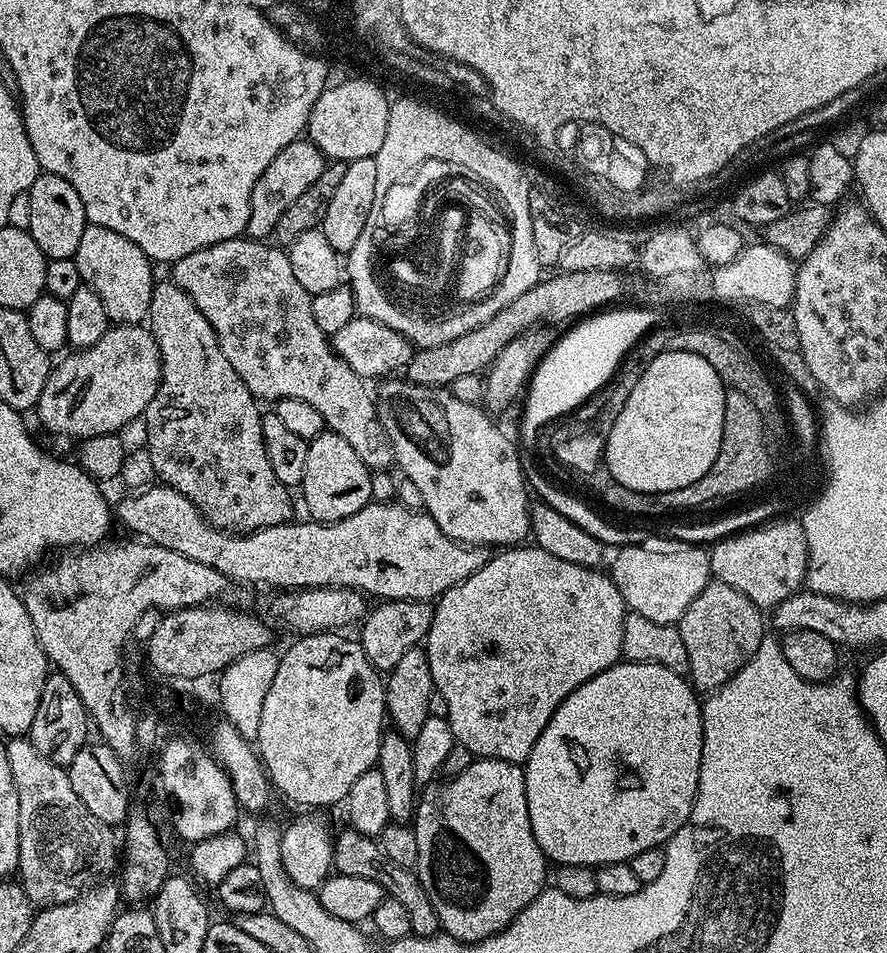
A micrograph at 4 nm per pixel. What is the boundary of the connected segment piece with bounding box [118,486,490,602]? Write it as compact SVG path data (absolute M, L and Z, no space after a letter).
M149 486L143 490L137 491L135 494L128 494L124 501L120 504L120 512L118 508L118 520L129 528L129 533L135 534L137 537L143 538L149 544L157 544L158 546L166 546L166 550L178 550L178 554L186 554L186 558L194 558L194 562L202 562L211 568L217 568L222 575L227 576L229 581L236 580L253 580L256 584L277 584L275 587L280 590L295 590L298 588L354 588L357 591L369 594L371 596L380 596L381 601L386 600L426 600L435 601L446 590L450 590L454 586L458 586L466 578L470 578L470 574L482 567L485 562L490 559L490 552L484 546L469 546L460 544L456 540L452 540L444 533L443 530L434 522L434 518L428 515L427 511L417 510L414 508L405 508L399 502L377 503L370 502L362 510L358 510L358 514L350 514L350 518L342 518L335 524L321 524L319 522L307 522L308 524L296 524L297 522L289 522L287 524L279 524L278 526L270 526L269 528L260 528L257 532L245 532L243 534L233 534L218 528L213 528L208 523L206 517L200 513L200 508L194 502L190 502L190 498L186 498L186 494L182 494L174 488L167 486Z

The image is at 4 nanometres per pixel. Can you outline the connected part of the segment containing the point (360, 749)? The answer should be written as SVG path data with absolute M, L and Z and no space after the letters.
M317 632L299 637L296 645L281 655L278 674L262 706L262 723L255 743L271 781L288 800L320 810L327 804L347 801L350 786L376 767L378 746L386 731L386 680L362 650L359 639L347 640L336 632Z

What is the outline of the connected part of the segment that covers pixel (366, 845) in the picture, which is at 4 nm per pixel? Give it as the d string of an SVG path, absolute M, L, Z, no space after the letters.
M351 826L337 831L333 839L332 861L339 875L348 877L364 877L377 880L387 895L402 902L402 906L410 912L412 933L415 936L434 936L441 931L440 919L430 902L430 894L426 894L419 876L411 868L394 862L379 844L375 837L366 836Z

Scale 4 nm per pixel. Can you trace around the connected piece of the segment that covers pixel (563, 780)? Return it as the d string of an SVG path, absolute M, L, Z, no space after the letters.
M617 662L611 668L602 670L602 674L598 674L582 686L578 686L578 690L574 690L574 694L567 696L562 702L562 706L558 706L558 710L550 718L546 730L542 730L542 734L538 734L538 742L534 742L534 750L530 750L527 761L523 765L530 826L534 830L534 838L545 857L556 866L561 864L599 866L614 862L631 862L635 856L642 854L642 850L667 845L670 837L681 826L687 824L692 813L692 807L698 794L703 745L702 700L697 689L679 672L670 670L661 664Z

